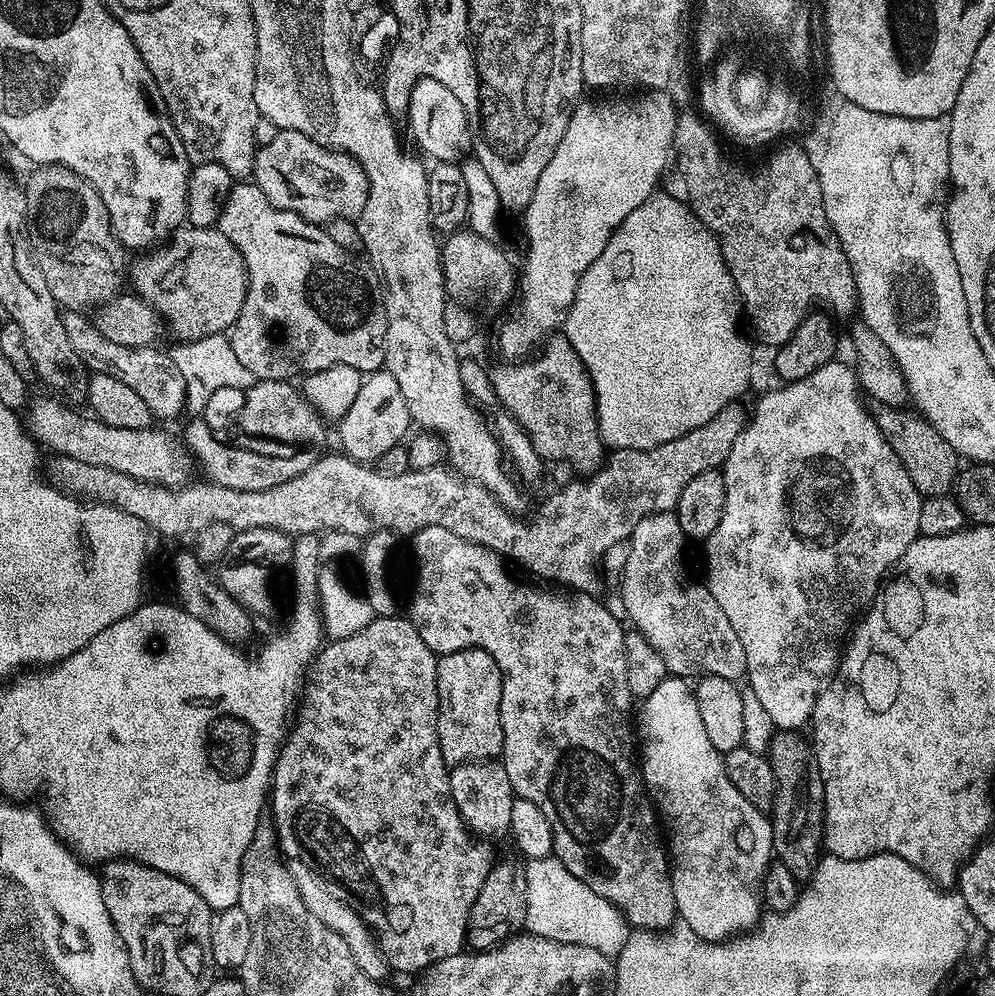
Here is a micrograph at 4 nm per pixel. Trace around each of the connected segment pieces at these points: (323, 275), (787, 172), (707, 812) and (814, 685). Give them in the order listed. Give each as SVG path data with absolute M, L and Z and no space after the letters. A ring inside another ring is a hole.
M236 182L233 183L227 200L224 201L218 217L218 227L234 246L244 255L245 262L248 263L248 297L242 306L239 318L230 329L230 339L234 354L238 354L238 360L246 370L250 370L257 381L261 380L283 380L291 381L292 376L303 377L305 374L325 371L328 367L350 366L361 374L371 374L381 371L385 367L384 363L384 341L388 338L388 305L386 303L386 292L382 287L382 281L379 275L372 274L367 280L360 276L360 268L351 260L351 255L346 254L346 249L338 246L334 238L321 225L310 224L298 214L287 212L281 208L275 208L262 194L262 190L254 182Z
M688 112L676 121L675 151L680 151L678 164L684 179L686 203L720 241L726 266L736 283L746 320L752 323L756 336L764 344L781 346L787 343L801 323L815 309L815 304L825 304L840 316L848 316L858 308L858 285L852 263L840 245L840 239L826 218L820 173L817 165L800 148L777 147L772 157L761 166L760 172L751 176L739 172L724 157L717 133L697 113Z
M665 678L658 686L658 690L654 690L654 694L650 694L642 704L642 708L644 708L644 748L642 744L644 782L651 799L654 801L655 807L658 809L659 815L663 819L664 816L668 819L666 832L667 835L668 832L672 835L672 844L670 840L670 856L674 861L672 885L674 886L674 898L676 899L676 911L679 919L681 921L684 919L685 926L689 928L687 931L695 939L709 942L728 942L733 938L740 938L745 934L751 933L762 919L762 881L768 875L770 865L774 860L772 837L770 835L770 820L761 809L755 808L740 793L738 786L734 786L734 782L730 782L728 767L724 765L724 756L716 749L714 742L710 742L710 734L706 734L706 726L702 722L702 714L698 710L698 702L696 701L696 693L693 685L691 683L688 685L684 680L672 679Z
M835 358L829 361L808 377L796 380L787 386L780 386L784 388L776 388L773 392L766 393L757 402L756 409L747 417L742 434L738 434L734 442L731 456L722 465L726 482L726 506L722 510L722 522L718 522L718 530L714 530L714 534L710 534L703 545L704 552L708 555L708 580L706 579L708 592L716 599L718 606L722 606L722 614L730 618L730 626L734 626L734 634L738 634L742 650L746 650L748 663L746 681L748 680L749 686L752 687L761 710L777 724L775 727L780 730L800 730L803 724L805 727L811 721L812 711L816 708L820 693L837 675L842 653L846 648L846 637L879 597L882 581L889 575L888 568L895 569L900 563L902 554L906 554L908 547L920 536L918 526L922 503L920 491L910 478L910 474L906 474L906 466L902 466L898 454L894 454L892 447L885 442L875 415L864 409L864 404L860 401L862 388L858 383L855 367L851 363L843 364L840 360ZM800 456L836 456L834 458L836 470L806 470L808 464L798 464ZM792 458L794 458L794 476L790 478ZM797 486L800 486L800 492L792 492Z

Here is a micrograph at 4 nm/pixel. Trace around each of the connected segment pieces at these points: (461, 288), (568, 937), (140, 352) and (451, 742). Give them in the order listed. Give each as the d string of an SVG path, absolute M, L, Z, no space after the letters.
M471 230L451 233L442 244L444 282L449 297L468 296L479 288L487 287L484 296L492 304L504 304L513 299L518 288L518 272L512 269L508 256L496 245L495 239L479 236Z
M555 855L537 860L528 860L525 869L526 874L526 918L524 919L524 928L531 935L539 940L550 940L554 944L577 944L578 946L588 946L605 956L612 958L624 949L624 944L628 941L630 935L630 925L625 920L624 915L606 898L594 894L586 882L574 878L570 870L566 870L564 863L557 859Z
M65 309L61 316L66 327L66 336L81 361L93 371L108 372L112 377L125 382L130 390L134 390L142 402L150 407L153 417L174 418L188 404L188 392L184 374L172 360L169 353L162 353L159 347L130 347L110 342L97 330L95 323L79 309Z
M461 648L439 657L436 681L440 691L440 754L448 766L492 762L503 753L502 698L504 678L489 652Z

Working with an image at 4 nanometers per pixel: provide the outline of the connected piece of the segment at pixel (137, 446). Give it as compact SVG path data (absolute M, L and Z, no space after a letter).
M40 400L33 406L28 420L26 416L26 424L31 435L45 449L48 447L56 452L52 454L57 457L69 456L71 460L118 470L122 474L130 474L130 478L163 484L166 488L178 488L189 483L188 471L194 468L194 460L177 437L176 441L174 437L167 436L159 426L126 430L91 419L79 416L72 408L63 408L56 400Z

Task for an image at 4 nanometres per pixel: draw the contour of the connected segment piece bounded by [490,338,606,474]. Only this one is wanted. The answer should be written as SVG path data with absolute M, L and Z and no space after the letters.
M560 338L556 348L539 356L532 358L537 360L508 362L505 368L492 368L491 383L496 399L504 403L503 411L524 428L541 460L565 460L583 474L591 474L606 459L606 445L596 421L592 379L567 339Z

